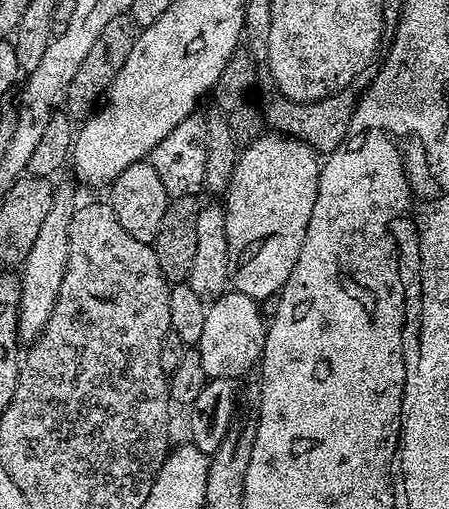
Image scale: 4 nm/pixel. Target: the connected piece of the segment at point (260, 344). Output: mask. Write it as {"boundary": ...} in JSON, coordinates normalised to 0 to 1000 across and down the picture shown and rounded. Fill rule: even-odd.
{"boundary":[[[512,568],[459,605],[454,648],[437,688],[445,717],[454,717],[461,747],[521,745],[539,737],[584,701],[597,635],[584,617],[577,589]]]}

